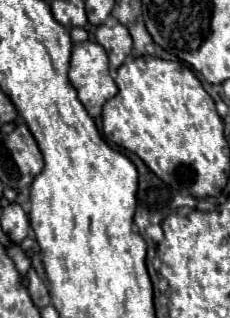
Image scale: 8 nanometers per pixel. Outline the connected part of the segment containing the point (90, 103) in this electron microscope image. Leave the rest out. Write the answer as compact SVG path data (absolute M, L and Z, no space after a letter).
M92 41L76 43L70 61L70 83L78 91L78 99L86 111L100 119L102 105L118 93L114 79L108 73L108 55L102 45Z

